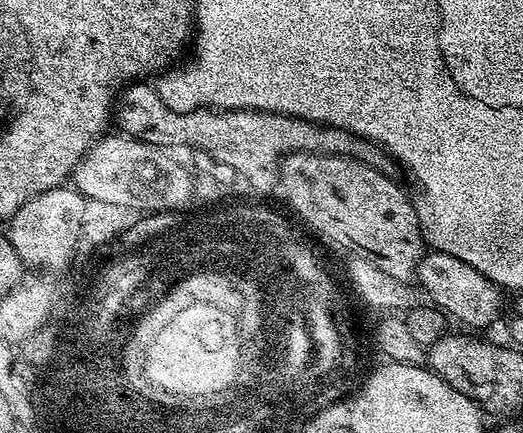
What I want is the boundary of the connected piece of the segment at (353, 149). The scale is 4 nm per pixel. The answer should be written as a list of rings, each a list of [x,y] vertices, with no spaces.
[[[145,83],[126,84],[116,98],[115,125],[122,134],[160,147],[191,143],[210,153],[218,166],[226,165],[226,170],[238,173],[242,182],[258,194],[269,193],[272,189],[274,192],[278,188],[279,166],[286,153],[339,153],[358,159],[370,156],[370,146],[346,129],[331,129],[301,117],[254,109],[197,109],[194,113],[176,113],[157,96],[152,84],[141,84]]]

